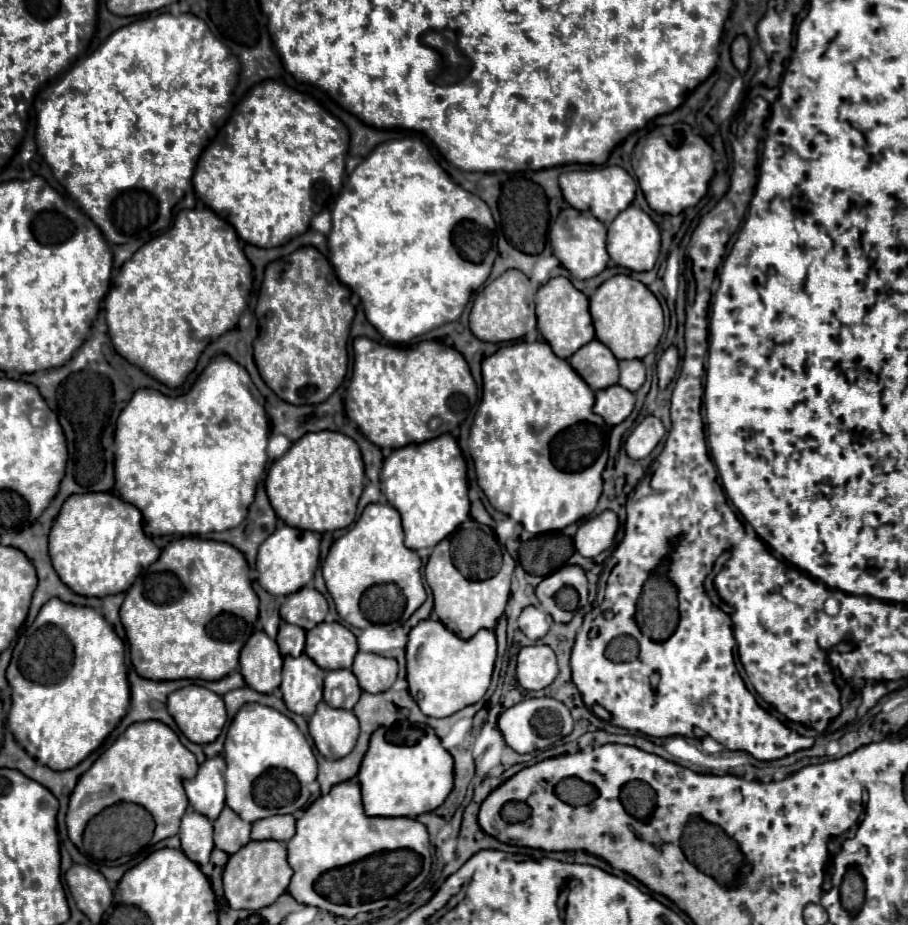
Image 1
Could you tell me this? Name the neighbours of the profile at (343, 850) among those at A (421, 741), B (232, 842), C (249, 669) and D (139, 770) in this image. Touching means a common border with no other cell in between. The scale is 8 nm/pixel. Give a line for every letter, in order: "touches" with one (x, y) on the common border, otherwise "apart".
A: touches (371, 815)
B: apart
C: apart
D: apart

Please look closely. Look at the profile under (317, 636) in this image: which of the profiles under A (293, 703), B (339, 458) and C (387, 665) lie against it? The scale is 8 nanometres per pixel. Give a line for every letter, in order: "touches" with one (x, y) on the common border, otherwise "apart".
A: touches (314, 662)
B: apart
C: touches (353, 660)

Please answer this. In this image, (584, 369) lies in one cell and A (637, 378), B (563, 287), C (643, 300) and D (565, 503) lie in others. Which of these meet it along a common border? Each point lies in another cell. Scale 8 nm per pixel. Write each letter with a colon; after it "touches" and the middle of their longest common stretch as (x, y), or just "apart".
A: touches (619, 371)
B: touches (581, 347)
C: touches (608, 349)
D: touches (580, 376)

